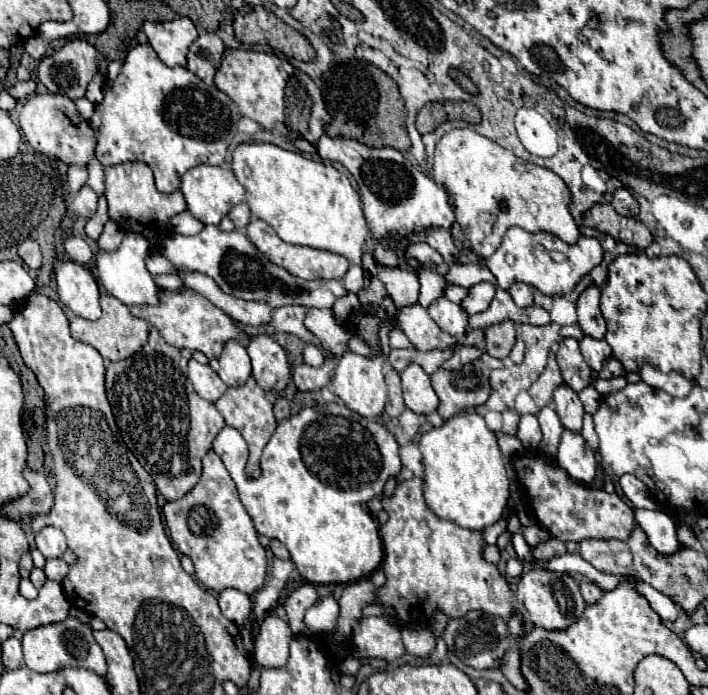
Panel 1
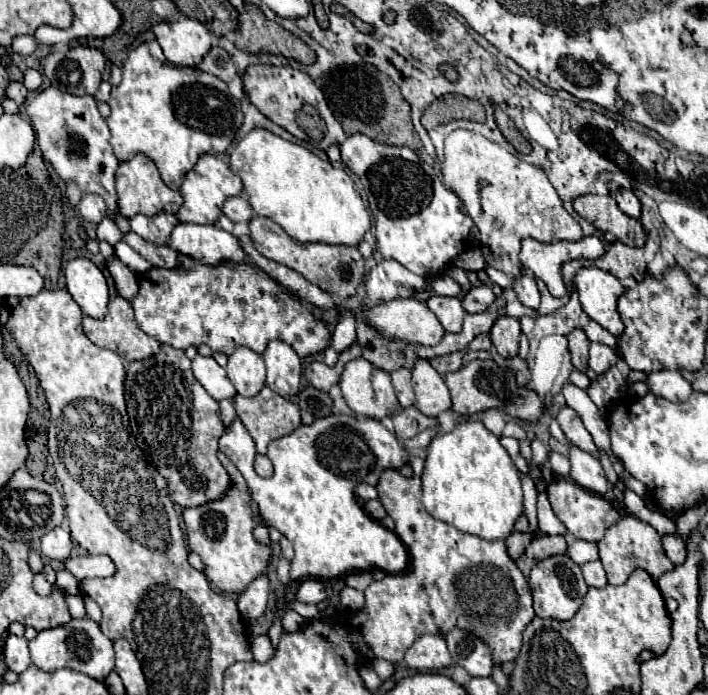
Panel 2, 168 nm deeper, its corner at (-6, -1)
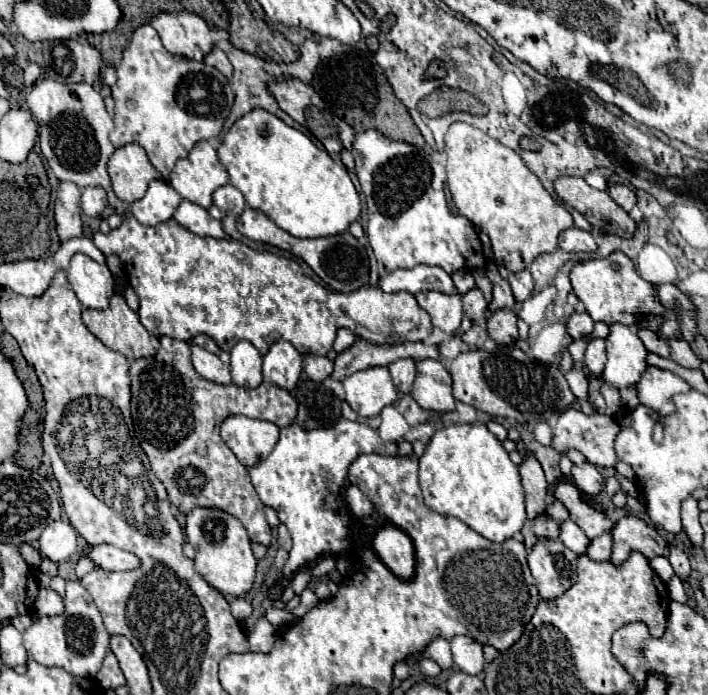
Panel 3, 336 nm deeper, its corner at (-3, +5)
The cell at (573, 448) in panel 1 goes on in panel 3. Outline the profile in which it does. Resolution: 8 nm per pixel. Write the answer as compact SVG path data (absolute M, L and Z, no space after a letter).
M584 462L580 466L572 466L572 482L586 494L586 496L596 496L602 486L604 486L604 478L598 472L598 468L590 462Z

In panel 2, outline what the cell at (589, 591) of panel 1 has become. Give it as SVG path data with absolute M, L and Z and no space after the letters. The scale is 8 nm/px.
M601 560L587 562L581 566L581 570L583 570L583 578L589 586L605 586L607 584L607 576L605 576Z

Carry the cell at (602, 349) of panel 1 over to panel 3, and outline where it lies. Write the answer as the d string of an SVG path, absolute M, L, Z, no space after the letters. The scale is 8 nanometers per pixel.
M594 338L588 342L586 346L586 366L590 372L600 374L606 366L606 348L604 348L604 340L602 338Z

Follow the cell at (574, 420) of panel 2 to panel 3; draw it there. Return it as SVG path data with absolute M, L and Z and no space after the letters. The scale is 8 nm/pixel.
M566 408L560 416L558 416L558 422L554 426L554 440L552 440L552 446L558 450L558 452L566 452L568 448L576 448L580 450L586 458L590 458L592 464L596 466L606 466L606 468L612 468L618 458L616 458L616 452L614 452L614 436L618 434L618 422L612 418L612 416L606 416L606 414L594 414L594 416L586 416L582 414L580 410L576 408Z

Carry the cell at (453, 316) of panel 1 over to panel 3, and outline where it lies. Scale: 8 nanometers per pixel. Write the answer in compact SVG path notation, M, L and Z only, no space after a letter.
M428 290L428 292L418 292L416 300L420 304L420 308L424 308L430 318L432 324L448 334L454 334L460 328L462 322L462 296L456 294L444 294L444 292L436 292L436 290Z

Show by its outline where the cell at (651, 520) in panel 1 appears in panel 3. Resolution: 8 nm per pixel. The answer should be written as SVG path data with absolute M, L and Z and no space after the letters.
M670 546L670 556L668 556L668 560L670 560L676 576L682 578L682 580L686 580L688 574L690 574L690 560L688 560L686 552L680 550L678 546Z

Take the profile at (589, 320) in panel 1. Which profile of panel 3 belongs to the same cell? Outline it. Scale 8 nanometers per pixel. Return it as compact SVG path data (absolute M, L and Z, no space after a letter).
M614 252L610 256L612 258L598 258L576 264L570 272L572 288L576 296L584 302L592 320L606 324L620 322L632 326L636 324L636 314L664 314L664 308L658 302L654 286L638 276L630 258L622 252Z

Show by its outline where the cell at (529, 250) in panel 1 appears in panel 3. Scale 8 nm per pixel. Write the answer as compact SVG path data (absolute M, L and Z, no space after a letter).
M568 228L558 236L558 246L566 252L594 252L596 240L586 230Z

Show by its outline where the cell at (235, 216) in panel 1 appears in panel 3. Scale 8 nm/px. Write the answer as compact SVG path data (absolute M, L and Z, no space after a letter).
M226 184L222 188L218 188L214 192L214 204L222 210L222 212L230 212L232 216L240 216L240 212L246 208L244 196L240 190L236 190L232 184Z

